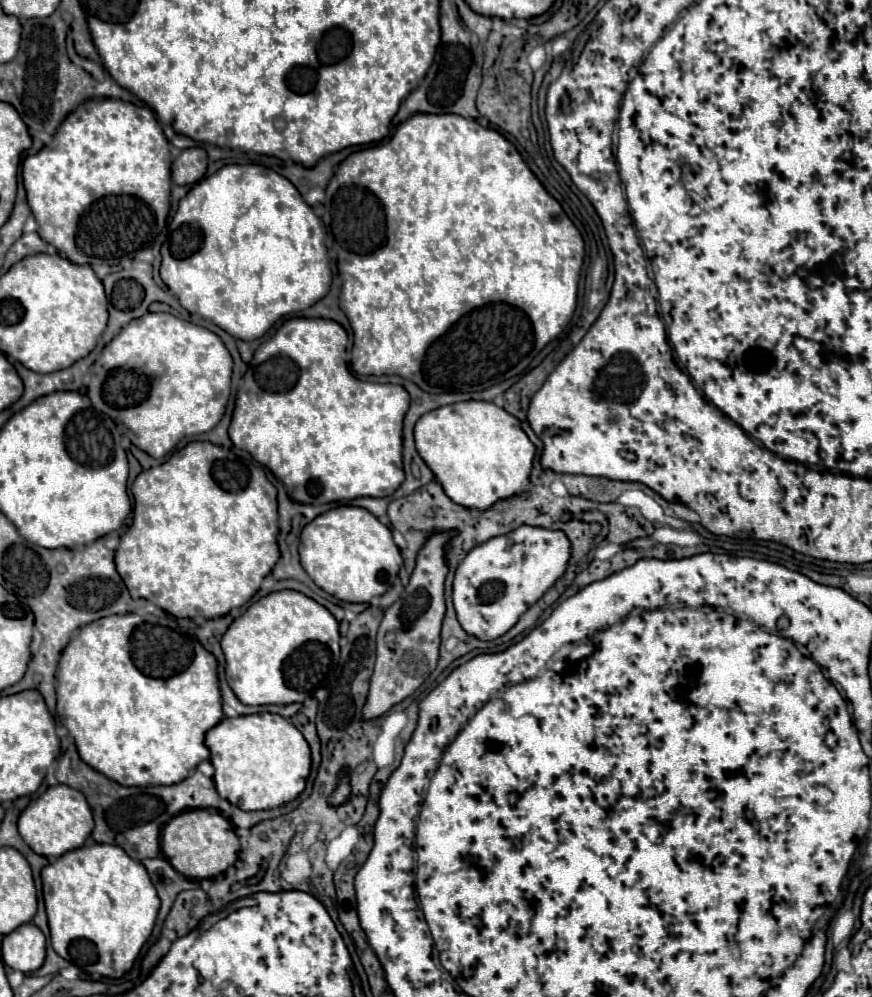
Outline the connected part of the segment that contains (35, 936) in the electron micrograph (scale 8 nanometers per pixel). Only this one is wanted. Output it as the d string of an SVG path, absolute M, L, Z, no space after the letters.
M27 922L15 928L11 934L3 938L3 950L1 950L3 962L13 968L21 970L23 974L29 974L37 968L41 968L45 960L45 936L43 932Z

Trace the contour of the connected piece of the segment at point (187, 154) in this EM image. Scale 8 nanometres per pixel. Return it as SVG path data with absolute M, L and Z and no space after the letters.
M199 146L183 150L171 166L171 178L175 184L195 184L207 172L207 152Z

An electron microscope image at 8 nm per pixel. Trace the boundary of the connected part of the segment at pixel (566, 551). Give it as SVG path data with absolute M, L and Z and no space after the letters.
M527 524L475 546L457 566L453 580L453 606L463 630L481 640L505 634L563 576L569 558L571 542L563 530Z

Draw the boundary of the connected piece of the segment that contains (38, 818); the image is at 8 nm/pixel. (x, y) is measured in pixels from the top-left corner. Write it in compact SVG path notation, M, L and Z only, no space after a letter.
M65 784L49 786L43 796L33 800L19 816L19 834L41 856L61 856L69 850L83 846L93 830L93 816L85 796Z

